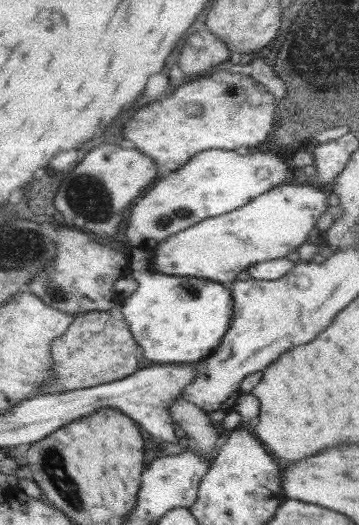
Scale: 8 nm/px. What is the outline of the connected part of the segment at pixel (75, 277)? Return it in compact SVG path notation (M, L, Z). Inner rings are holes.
M69 226L60 229L60 255L48 271L42 271L28 287L48 307L62 313L80 315L90 311L114 312L122 301L115 283L127 273L129 261L125 253L98 243L92 235Z

